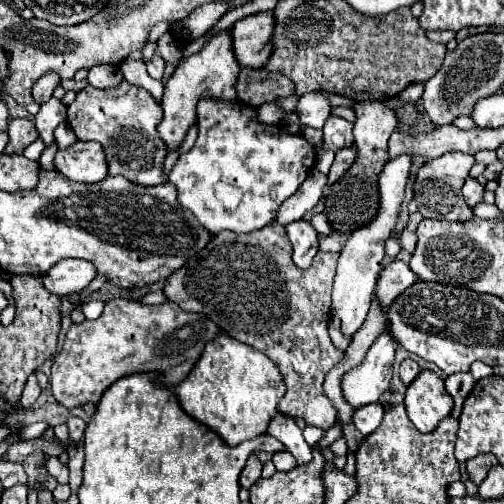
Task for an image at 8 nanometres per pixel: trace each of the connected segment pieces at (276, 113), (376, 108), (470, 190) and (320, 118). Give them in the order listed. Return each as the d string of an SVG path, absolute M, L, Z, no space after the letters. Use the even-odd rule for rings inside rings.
M275 102L265 103L257 109L257 121L263 125L276 125L283 119L283 114Z
M361 101L353 105L353 111L357 117L353 123L357 163L353 163L349 175L345 175L341 183L333 185L325 197L325 215L337 231L357 229L373 217L373 211L377 211L377 175L381 173L381 167L389 161L387 139L393 129L397 129L397 117L383 101Z
M467 179L465 181L465 187L463 187L463 197L465 197L465 203L473 209L475 205L479 205L479 203L483 203L483 193L485 193L485 189L483 189L483 185L477 181L477 179Z
M305 93L305 95L301 95L295 113L299 115L299 119L301 119L303 125L321 129L323 123L327 121L327 117L331 115L331 105L319 93Z

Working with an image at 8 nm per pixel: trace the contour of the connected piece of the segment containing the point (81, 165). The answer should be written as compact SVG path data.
M77 141L55 153L55 167L79 183L99 183L107 177L107 161L99 143Z

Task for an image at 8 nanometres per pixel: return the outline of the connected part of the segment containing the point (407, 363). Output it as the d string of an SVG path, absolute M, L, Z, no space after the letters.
M405 359L403 363L401 363L401 369L399 369L399 375L401 375L401 379L403 379L403 383L405 385L409 385L415 377L417 377L417 373L421 371L421 367L413 361L413 359Z

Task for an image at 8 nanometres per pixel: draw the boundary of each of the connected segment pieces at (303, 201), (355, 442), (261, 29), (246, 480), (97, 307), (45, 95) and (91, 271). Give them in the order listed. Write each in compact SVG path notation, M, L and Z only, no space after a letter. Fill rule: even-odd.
M313 169L309 173L309 177L303 181L303 185L297 189L297 193L291 195L289 199L285 199L285 203L279 207L275 223L287 225L291 221L305 217L323 197L325 183L327 183L327 177L323 173L319 173L317 169Z
M353 423L343 425L343 437L346 439L348 450L351 452L355 452L359 447L359 443L364 439L364 436Z
M263 11L243 17L231 27L233 53L241 67L259 69L271 55L271 35L273 35L273 13Z
M251 453L247 463L245 463L245 469L241 473L241 479L239 479L241 487L251 489L255 485L255 481L261 477L261 469L263 469L263 463L259 461L259 457L255 453Z
M87 301L83 305L83 313L87 319L97 319L103 313L103 307L105 307L103 301Z
M53 73L43 75L41 79L37 79L37 83L33 85L33 99L35 99L35 103L43 105L45 101L49 101L51 95L53 95L53 89L59 85L59 81L61 81L59 75L53 75Z
M63 259L55 267L49 269L49 273L43 275L43 285L59 297L81 293L93 279L97 271L93 263L85 259Z

